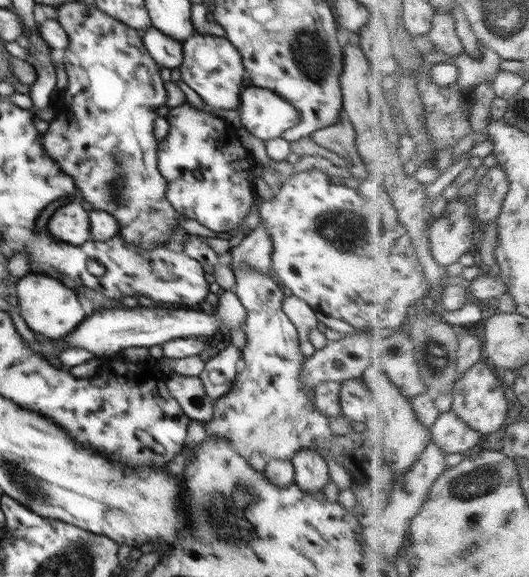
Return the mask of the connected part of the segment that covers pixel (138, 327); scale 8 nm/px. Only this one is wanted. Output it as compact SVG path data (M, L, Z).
M232 288L220 292L217 311L213 314L198 309L167 310L167 308L145 308L145 306L141 306L141 308L112 308L109 306L94 310L71 333L61 337L61 340L65 338L63 347L57 347L55 340L41 339L41 343L39 340L29 343L23 339L23 342L31 348L34 354L43 359L59 356L65 349L75 347L84 348L94 356L116 356L123 348L152 347L179 337L211 337L215 333L219 333L221 328L231 330L231 327L244 326L245 319L247 319L247 312Z

